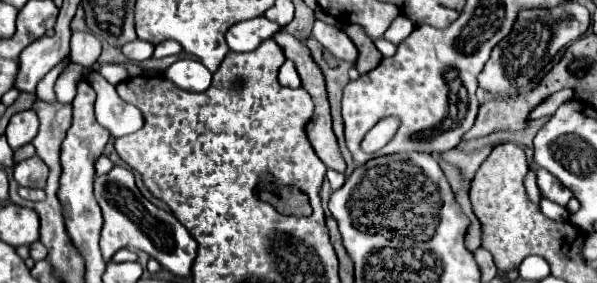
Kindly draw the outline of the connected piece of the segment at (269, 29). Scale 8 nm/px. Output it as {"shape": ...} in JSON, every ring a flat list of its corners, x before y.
{"shape":[[254,17,250,21,232,25,232,29,226,32,225,39,232,51,252,51,278,31,280,27,266,17]]}

